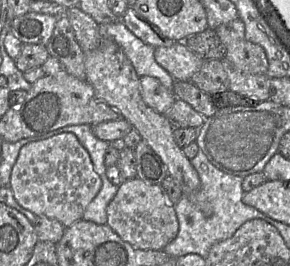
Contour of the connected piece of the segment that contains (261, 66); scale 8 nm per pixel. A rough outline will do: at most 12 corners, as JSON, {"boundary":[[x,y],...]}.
{"boundary":[[239,18],[215,29],[225,60],[246,74],[266,74],[264,49],[245,38]]}

